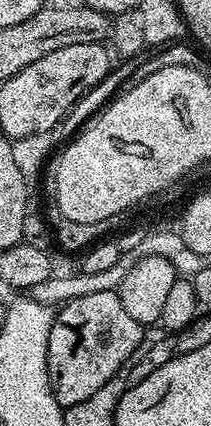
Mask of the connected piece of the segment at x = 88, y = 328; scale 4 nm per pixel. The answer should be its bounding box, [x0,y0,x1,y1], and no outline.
[47,290,144,409]

